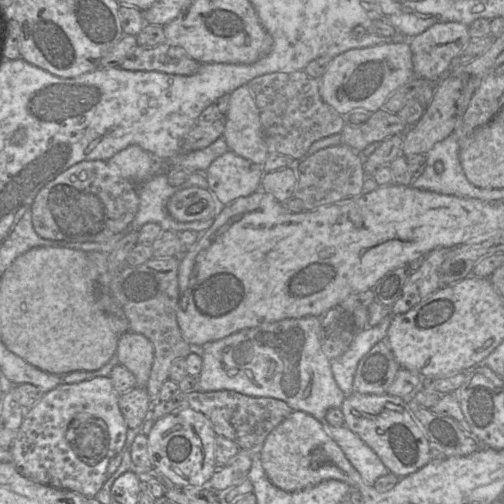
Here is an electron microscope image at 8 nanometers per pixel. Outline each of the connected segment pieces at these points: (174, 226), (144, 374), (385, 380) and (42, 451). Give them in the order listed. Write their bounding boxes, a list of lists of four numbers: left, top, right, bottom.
[[125,173,225,233],[116,331,154,387],[353,340,401,395],[10,376,129,497]]

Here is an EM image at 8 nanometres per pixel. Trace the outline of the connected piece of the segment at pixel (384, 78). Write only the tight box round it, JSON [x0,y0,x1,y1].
[319,43,413,115]

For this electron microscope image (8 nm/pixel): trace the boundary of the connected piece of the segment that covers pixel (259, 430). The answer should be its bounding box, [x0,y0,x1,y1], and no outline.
[148,390,293,455]

